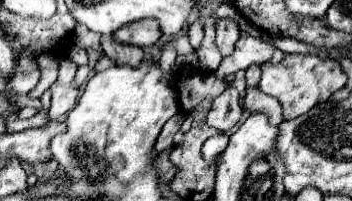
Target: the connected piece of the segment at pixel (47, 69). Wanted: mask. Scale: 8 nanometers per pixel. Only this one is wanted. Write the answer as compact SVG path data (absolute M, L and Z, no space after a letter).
M48 53L38 55L38 67L42 69L42 77L38 85L28 93L30 99L38 99L46 89L50 89L50 85L56 81L56 75L58 75L58 61Z

